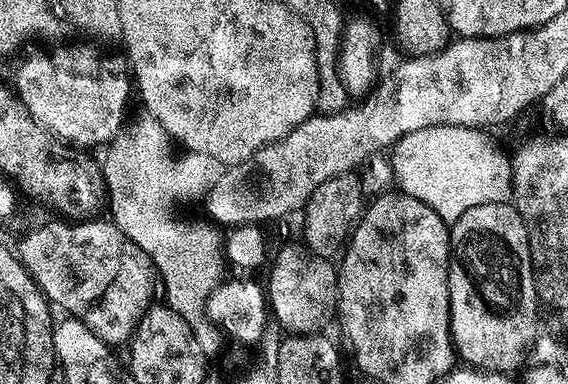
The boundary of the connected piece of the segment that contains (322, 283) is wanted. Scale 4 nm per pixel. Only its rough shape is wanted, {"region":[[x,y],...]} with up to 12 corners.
{"region":[[303,244],[276,253],[266,305],[289,334],[327,330],[338,269]]}

